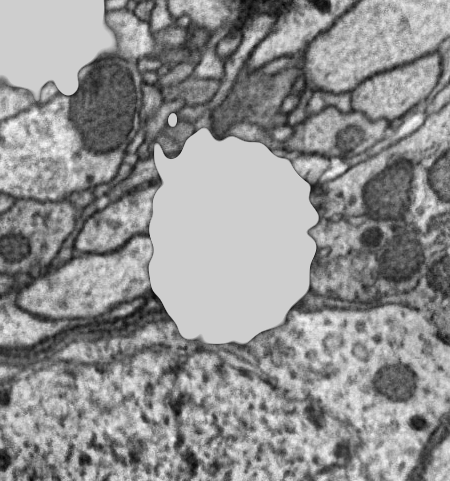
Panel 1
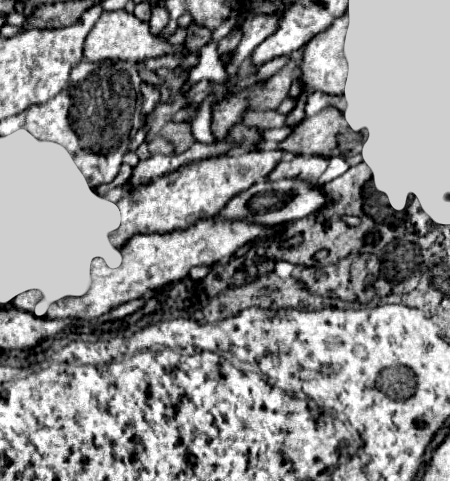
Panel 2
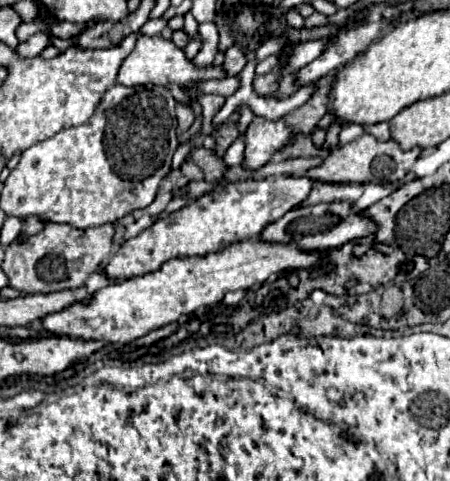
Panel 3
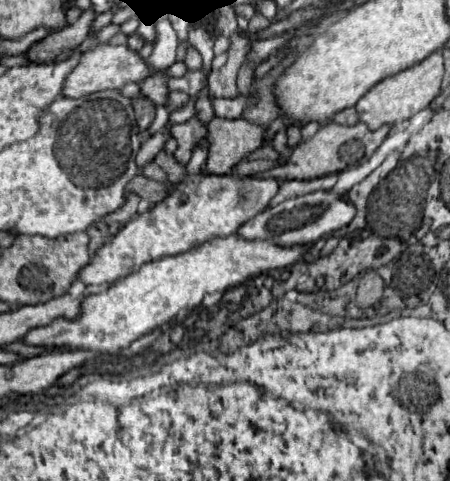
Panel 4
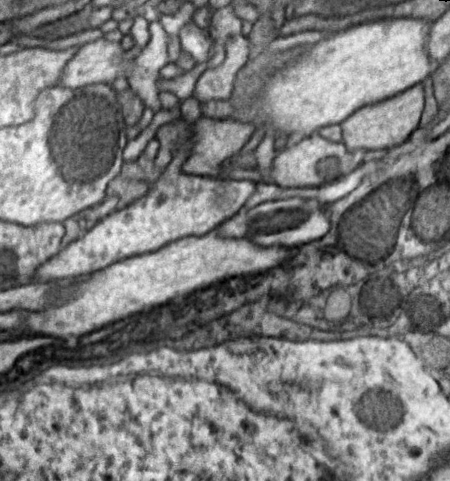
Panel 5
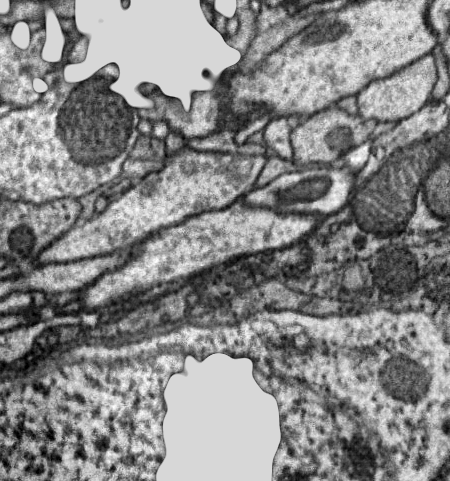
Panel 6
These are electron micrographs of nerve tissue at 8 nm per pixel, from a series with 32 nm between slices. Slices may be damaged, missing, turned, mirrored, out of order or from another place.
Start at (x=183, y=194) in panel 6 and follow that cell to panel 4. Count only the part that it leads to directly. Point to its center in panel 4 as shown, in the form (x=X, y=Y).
(x=204, y=207)

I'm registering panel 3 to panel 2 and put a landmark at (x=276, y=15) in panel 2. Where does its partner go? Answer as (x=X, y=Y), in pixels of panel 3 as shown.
(x=314, y=41)

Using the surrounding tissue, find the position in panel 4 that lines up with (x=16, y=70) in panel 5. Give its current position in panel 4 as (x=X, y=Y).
(x=12, y=89)

